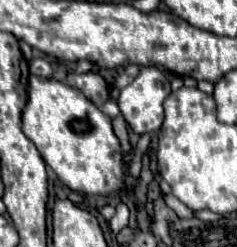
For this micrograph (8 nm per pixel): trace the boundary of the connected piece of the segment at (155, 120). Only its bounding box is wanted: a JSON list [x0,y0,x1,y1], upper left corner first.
[117,65,171,133]

